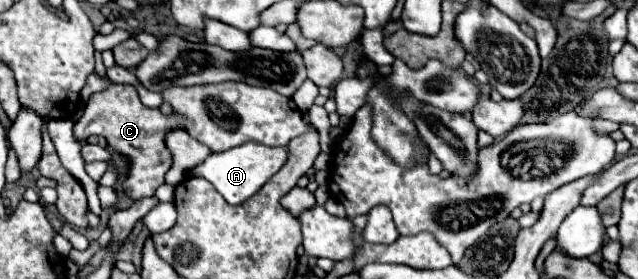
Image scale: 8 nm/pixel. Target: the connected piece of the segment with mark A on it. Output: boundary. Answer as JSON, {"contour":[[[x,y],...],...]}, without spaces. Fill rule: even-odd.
{"contour":[[[245,143],[241,147],[233,147],[221,153],[211,153],[203,163],[189,169],[189,177],[205,177],[213,187],[225,197],[227,203],[239,205],[257,193],[285,163],[287,147],[265,147],[259,143]]]}

